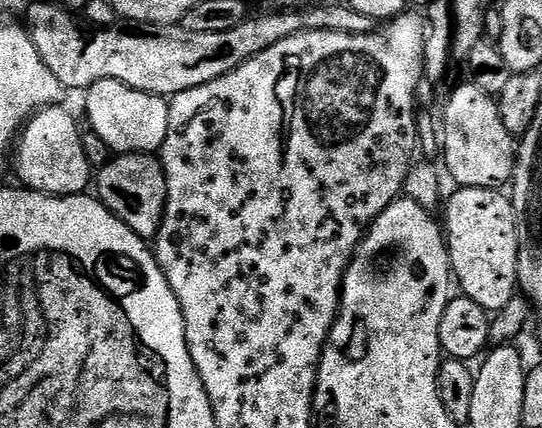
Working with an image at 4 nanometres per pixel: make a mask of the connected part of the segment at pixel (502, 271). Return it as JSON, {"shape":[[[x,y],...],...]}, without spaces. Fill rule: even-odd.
{"shape":[[[457,187],[443,219],[452,278],[456,286],[461,286],[464,298],[490,313],[503,310],[518,290],[517,222],[512,198],[501,191],[504,190],[492,187]]]}

